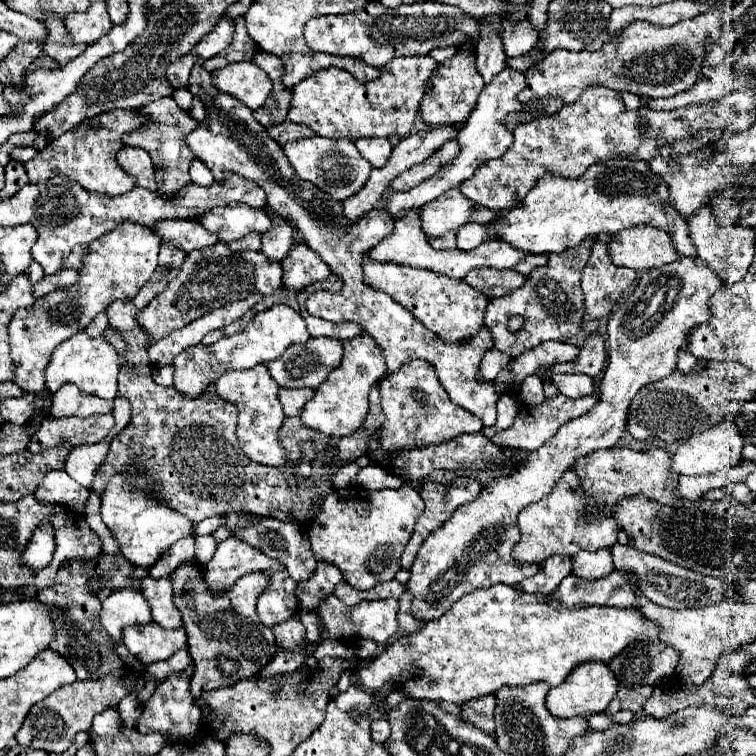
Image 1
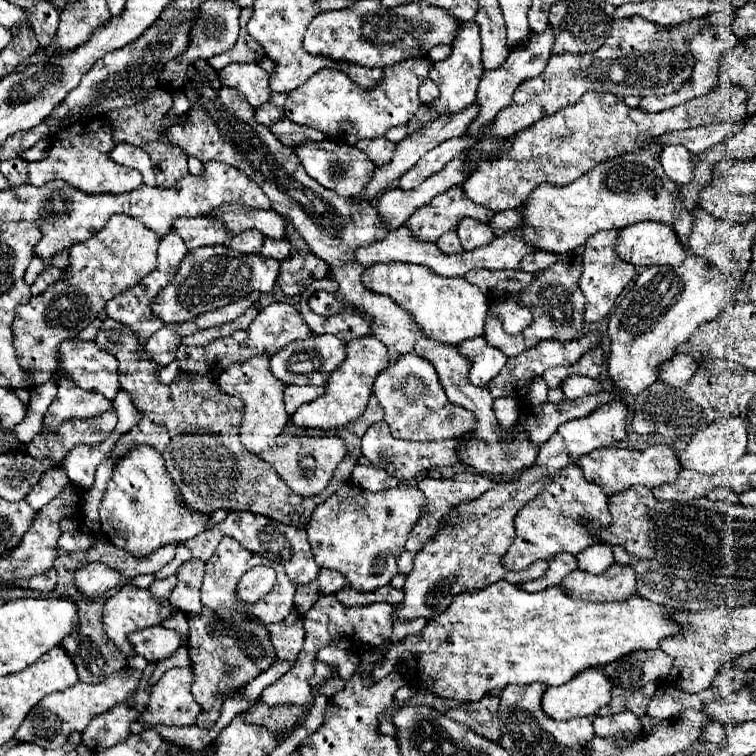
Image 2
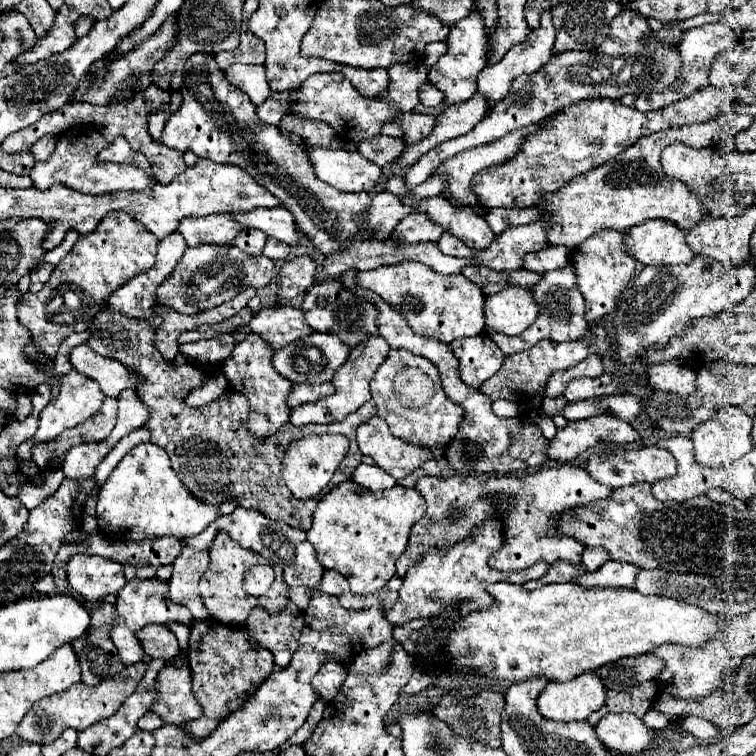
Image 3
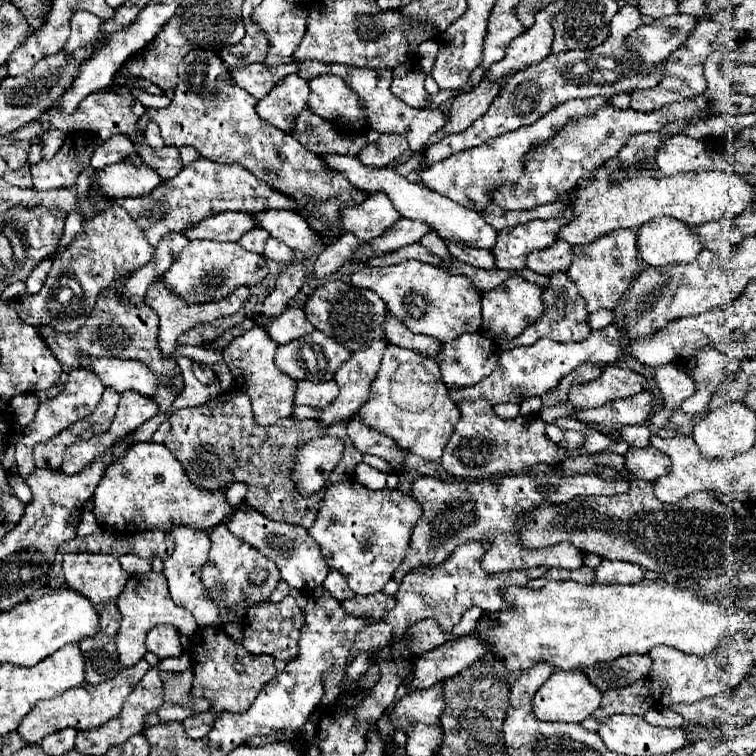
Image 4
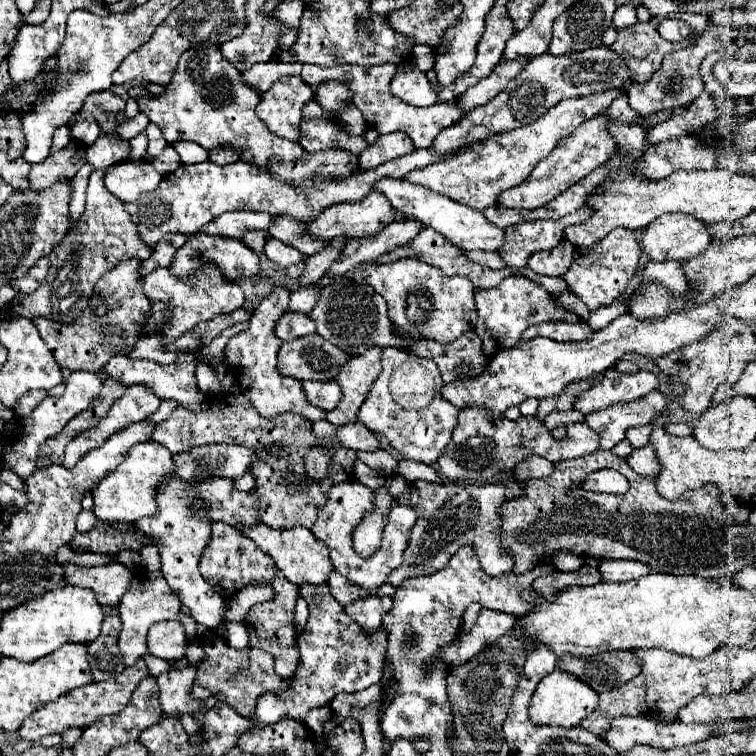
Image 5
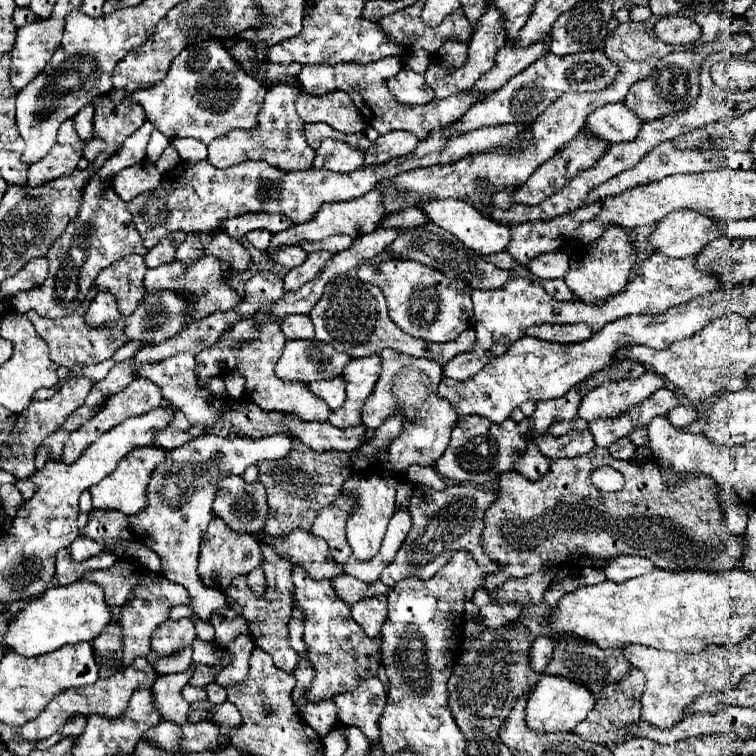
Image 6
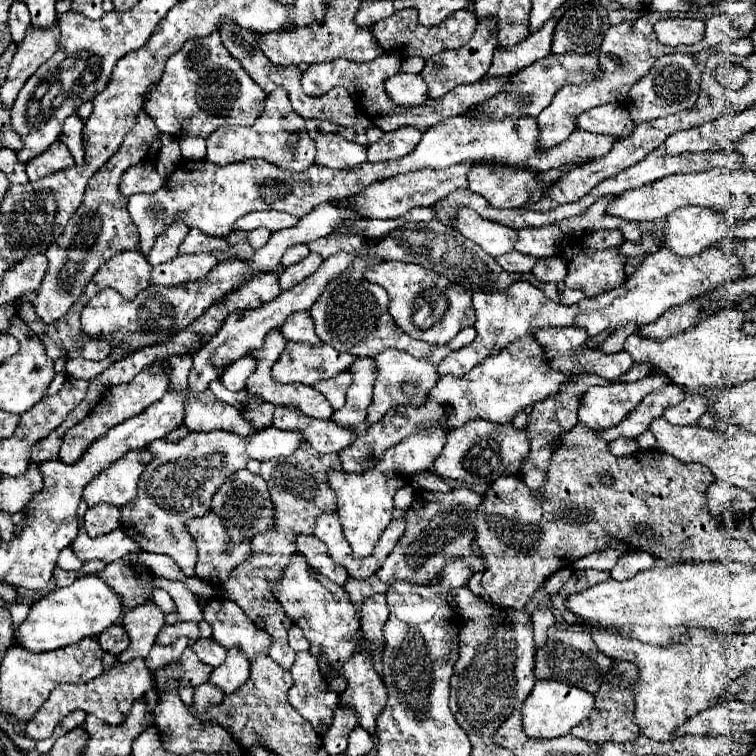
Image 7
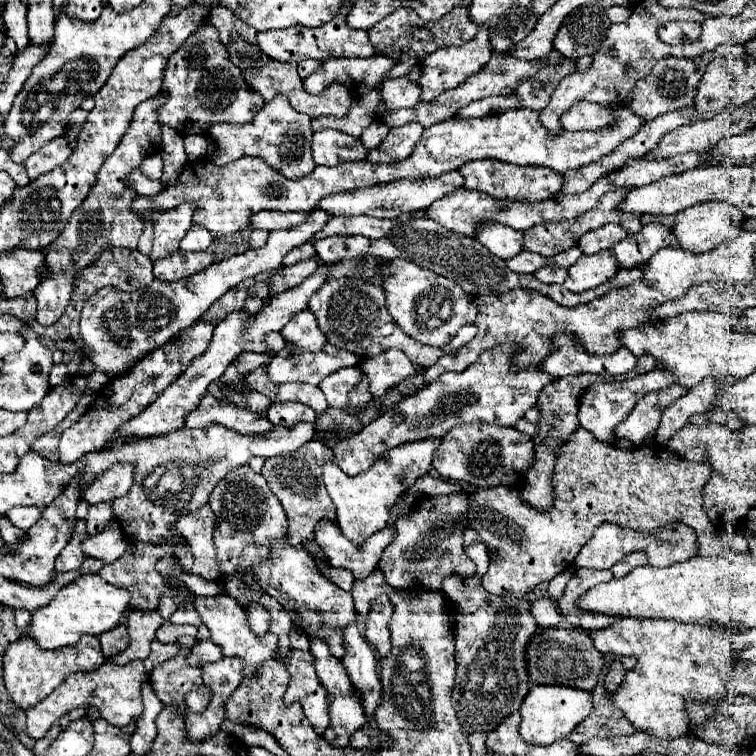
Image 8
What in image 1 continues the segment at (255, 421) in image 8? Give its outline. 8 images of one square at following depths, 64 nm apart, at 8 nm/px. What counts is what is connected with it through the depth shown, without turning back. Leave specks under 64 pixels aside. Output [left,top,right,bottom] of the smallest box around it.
[44,332,118,398]

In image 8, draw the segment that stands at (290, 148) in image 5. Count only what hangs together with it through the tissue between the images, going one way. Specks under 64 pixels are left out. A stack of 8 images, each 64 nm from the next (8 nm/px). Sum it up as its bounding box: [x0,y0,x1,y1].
[158,26,368,166]

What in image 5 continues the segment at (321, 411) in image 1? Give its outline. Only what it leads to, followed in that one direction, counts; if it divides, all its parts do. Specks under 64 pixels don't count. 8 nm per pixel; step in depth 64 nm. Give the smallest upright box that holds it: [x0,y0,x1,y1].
[326,346,382,426]

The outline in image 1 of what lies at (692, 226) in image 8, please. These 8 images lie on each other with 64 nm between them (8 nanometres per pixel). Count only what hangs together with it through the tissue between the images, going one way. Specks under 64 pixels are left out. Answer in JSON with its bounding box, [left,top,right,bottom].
[608,226,680,270]

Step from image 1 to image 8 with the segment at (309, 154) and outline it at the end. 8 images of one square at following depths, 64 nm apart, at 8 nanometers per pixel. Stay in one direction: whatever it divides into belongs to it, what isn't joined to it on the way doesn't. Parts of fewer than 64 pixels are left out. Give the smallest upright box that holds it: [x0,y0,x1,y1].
[474,224,522,258]

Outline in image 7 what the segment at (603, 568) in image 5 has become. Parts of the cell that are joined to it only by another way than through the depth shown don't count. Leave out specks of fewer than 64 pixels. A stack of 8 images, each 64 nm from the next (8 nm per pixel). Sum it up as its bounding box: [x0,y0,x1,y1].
[610,552,654,580]

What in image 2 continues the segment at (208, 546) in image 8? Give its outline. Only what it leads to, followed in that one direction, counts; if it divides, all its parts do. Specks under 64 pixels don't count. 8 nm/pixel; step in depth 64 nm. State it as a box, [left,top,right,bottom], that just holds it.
[202,536,296,624]

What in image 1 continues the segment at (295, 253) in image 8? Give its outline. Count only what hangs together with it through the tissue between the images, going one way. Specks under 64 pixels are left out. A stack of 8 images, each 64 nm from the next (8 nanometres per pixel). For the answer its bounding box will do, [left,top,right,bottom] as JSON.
[262,206,294,260]

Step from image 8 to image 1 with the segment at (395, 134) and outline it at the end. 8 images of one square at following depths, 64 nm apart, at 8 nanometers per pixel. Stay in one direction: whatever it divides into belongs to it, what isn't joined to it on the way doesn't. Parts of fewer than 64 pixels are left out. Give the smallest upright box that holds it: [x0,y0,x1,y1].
[354,138,392,168]

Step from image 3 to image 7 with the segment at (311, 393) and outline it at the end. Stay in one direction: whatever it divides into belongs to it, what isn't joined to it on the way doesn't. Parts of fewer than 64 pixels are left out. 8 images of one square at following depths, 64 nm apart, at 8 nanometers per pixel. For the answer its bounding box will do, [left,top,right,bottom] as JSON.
[314,372,352,410]

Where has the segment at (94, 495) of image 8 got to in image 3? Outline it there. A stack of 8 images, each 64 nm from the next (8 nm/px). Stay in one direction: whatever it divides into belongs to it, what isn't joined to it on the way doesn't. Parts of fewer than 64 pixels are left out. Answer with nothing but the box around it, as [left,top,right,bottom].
[96,444,218,542]

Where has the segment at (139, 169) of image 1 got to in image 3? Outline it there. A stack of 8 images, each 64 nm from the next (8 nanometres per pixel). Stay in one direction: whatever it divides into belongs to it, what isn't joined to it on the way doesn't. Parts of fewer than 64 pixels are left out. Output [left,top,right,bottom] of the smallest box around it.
[98,136,152,176]

